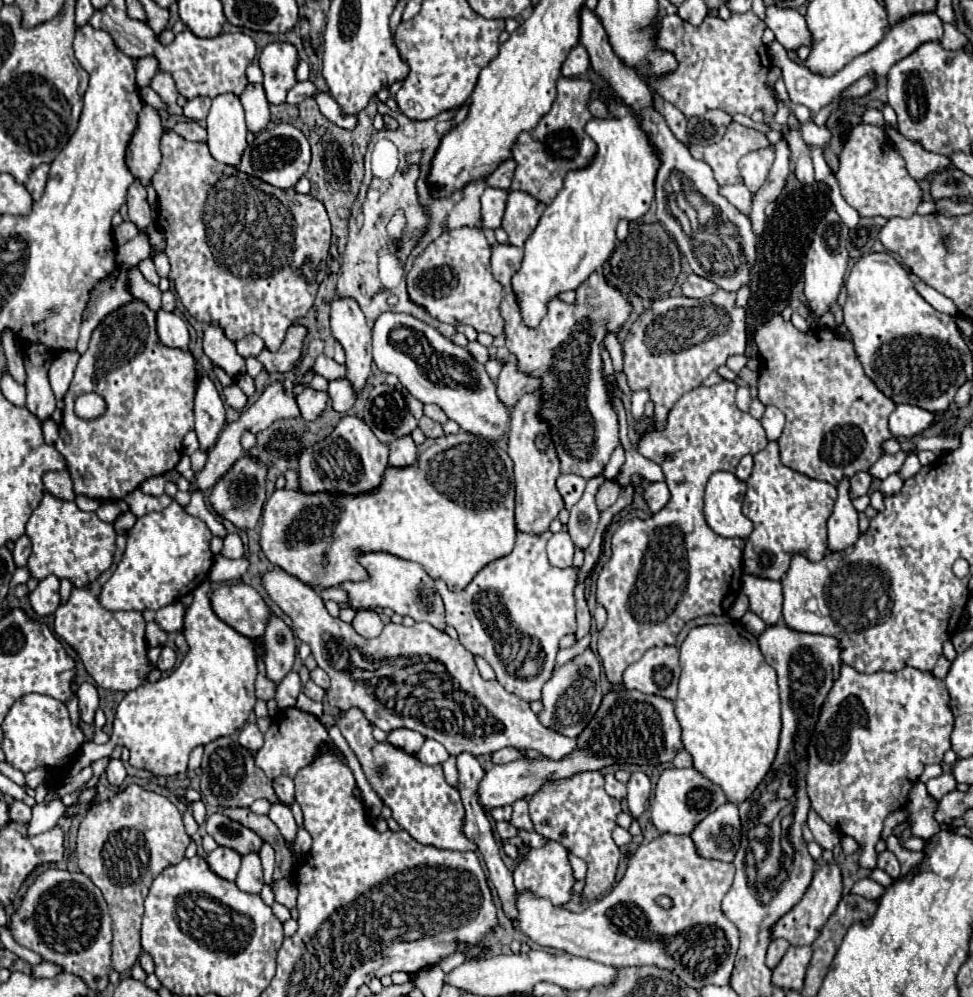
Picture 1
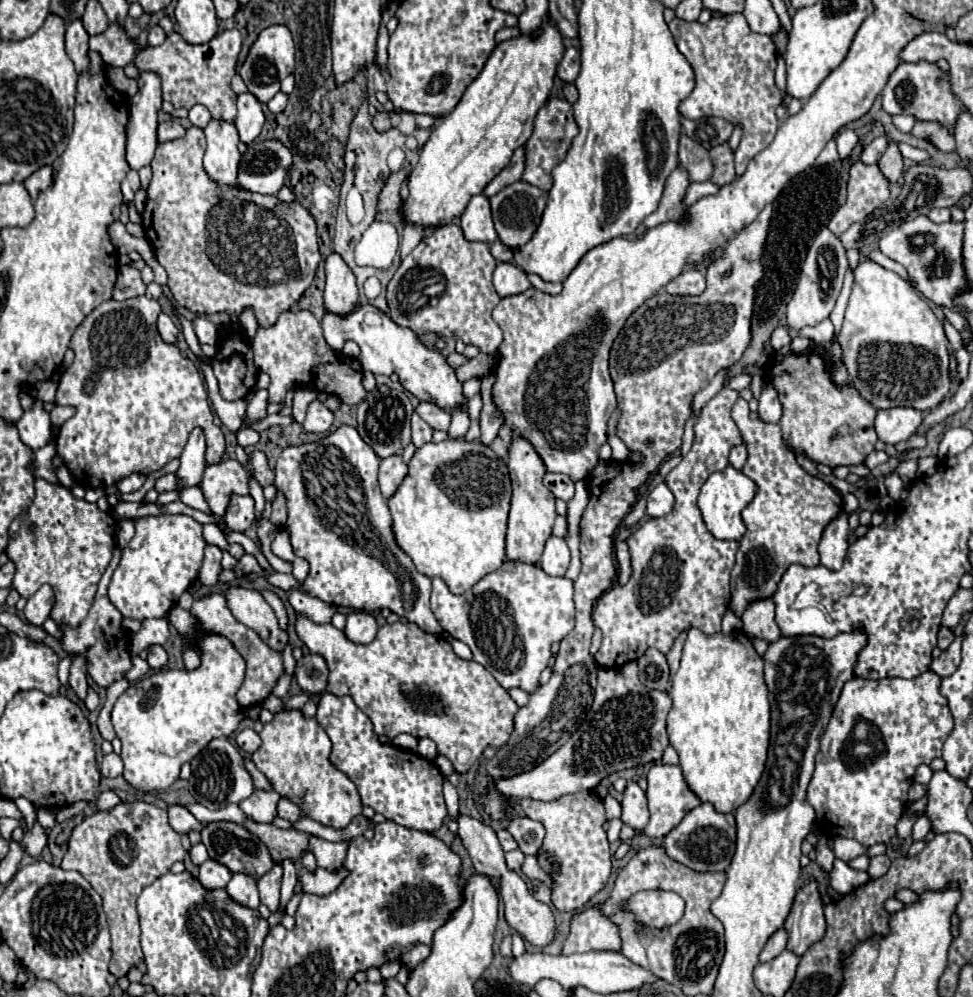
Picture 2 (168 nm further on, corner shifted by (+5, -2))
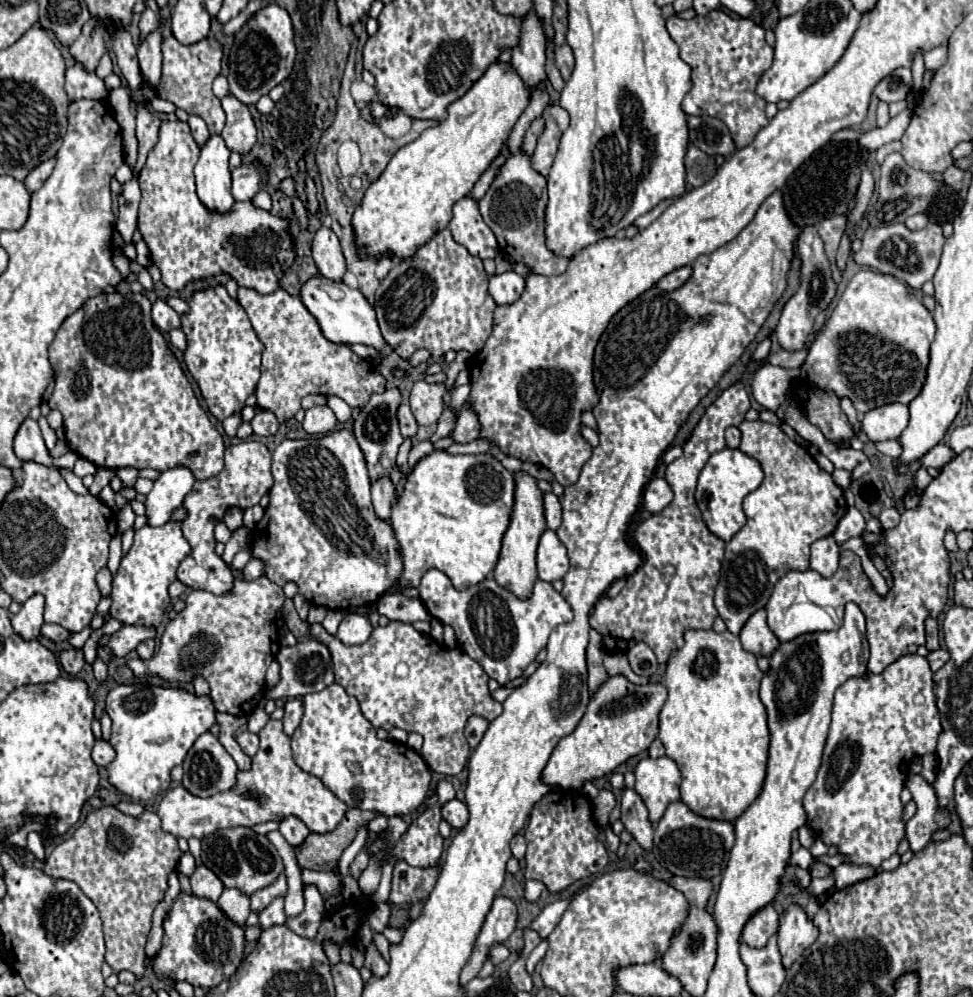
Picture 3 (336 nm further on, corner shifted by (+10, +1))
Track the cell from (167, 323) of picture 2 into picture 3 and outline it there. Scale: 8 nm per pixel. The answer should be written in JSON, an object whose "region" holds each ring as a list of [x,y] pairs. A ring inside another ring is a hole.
{"region":[[[157,299],[157,301],[153,303],[153,321],[155,321],[155,325],[157,325],[161,331],[165,331],[165,333],[181,325],[181,323],[179,323],[179,315],[175,313],[175,309],[169,307],[163,299]]]}

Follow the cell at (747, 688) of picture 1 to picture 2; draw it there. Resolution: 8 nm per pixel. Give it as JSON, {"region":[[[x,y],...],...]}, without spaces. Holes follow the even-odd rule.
{"region":[[[698,628],[688,630],[680,668],[672,678],[668,738],[670,746],[680,756],[680,768],[688,786],[702,802],[714,804],[718,812],[734,812],[740,804],[744,804],[764,772],[770,740],[770,704],[762,668],[764,662],[760,654],[752,648],[744,634],[742,640],[738,640],[732,634],[704,634]]]}

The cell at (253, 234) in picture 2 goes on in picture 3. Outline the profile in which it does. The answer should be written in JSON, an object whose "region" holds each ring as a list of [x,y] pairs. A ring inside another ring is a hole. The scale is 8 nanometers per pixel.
{"region":[[[183,109],[175,111],[179,121],[163,121],[159,129],[159,141],[151,149],[145,167],[139,173],[139,187],[141,187],[141,205],[139,205],[139,219],[137,229],[143,235],[143,241],[149,249],[151,263],[159,267],[161,281],[171,289],[179,291],[187,283],[201,279],[201,277],[213,277],[219,273],[229,273],[241,287],[251,287],[259,293],[273,293],[279,287],[283,271],[295,261],[295,253],[291,249],[293,239],[287,233],[289,221],[281,217],[273,217],[269,211],[255,209],[251,201],[235,203],[231,213],[211,213],[203,207],[203,203],[197,199],[195,193],[195,179],[193,179],[193,167],[199,157],[199,145],[195,143],[191,129],[187,123],[187,113]]]}

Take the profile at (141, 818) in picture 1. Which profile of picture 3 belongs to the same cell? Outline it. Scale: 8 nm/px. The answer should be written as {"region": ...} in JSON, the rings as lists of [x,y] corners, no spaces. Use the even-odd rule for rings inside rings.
{"region":[[[101,807],[91,811],[83,825],[53,849],[43,873],[53,879],[69,879],[81,887],[101,913],[107,943],[105,961],[113,967],[113,973],[127,969],[141,979],[151,917],[169,887],[167,879],[177,869],[179,857],[177,839],[161,831],[157,813],[145,811],[139,817],[129,817],[115,807]]]}

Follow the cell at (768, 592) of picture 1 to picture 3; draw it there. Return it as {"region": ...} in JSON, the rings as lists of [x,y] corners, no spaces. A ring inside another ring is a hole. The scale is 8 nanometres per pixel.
{"region":[[[759,609],[755,615],[749,617],[749,621],[741,631],[741,643],[743,643],[743,649],[753,653],[755,657],[761,657],[761,655],[771,657],[777,651],[779,639],[767,627],[765,609]]]}

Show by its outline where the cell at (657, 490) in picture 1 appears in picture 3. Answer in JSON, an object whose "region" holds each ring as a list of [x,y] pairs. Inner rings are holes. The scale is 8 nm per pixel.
{"region":[[[651,479],[647,489],[645,489],[645,495],[643,495],[643,505],[647,511],[651,513],[659,513],[661,509],[665,509],[669,503],[673,501],[673,491],[669,487],[669,483],[665,479]]]}

